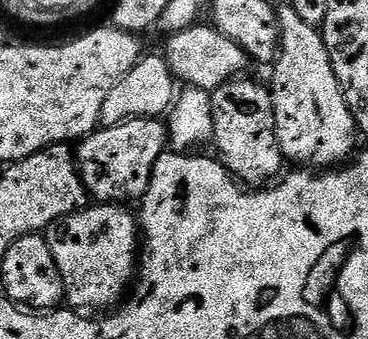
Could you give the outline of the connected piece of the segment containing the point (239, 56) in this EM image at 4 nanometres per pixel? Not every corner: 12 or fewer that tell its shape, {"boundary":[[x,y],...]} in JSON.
{"boundary":[[210,24],[177,30],[165,57],[184,87],[215,90],[248,56]]}

